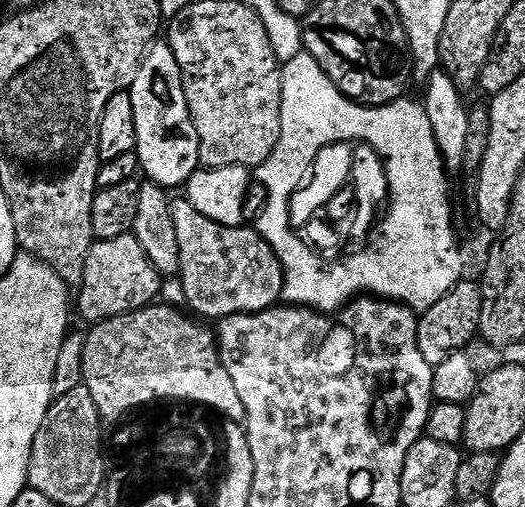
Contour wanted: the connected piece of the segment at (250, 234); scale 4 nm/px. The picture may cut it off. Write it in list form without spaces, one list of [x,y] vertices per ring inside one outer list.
[[[188,199],[173,201],[173,218],[175,231],[179,234],[179,281],[185,284],[188,308],[194,314],[220,319],[236,313],[262,313],[282,300],[284,267],[256,228],[236,229],[215,223],[207,219],[207,215],[199,215]]]

